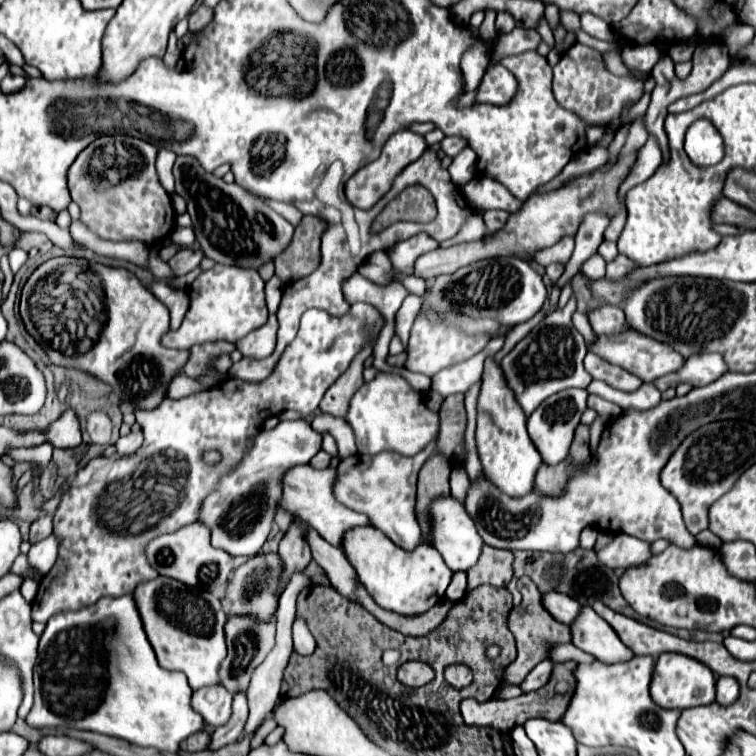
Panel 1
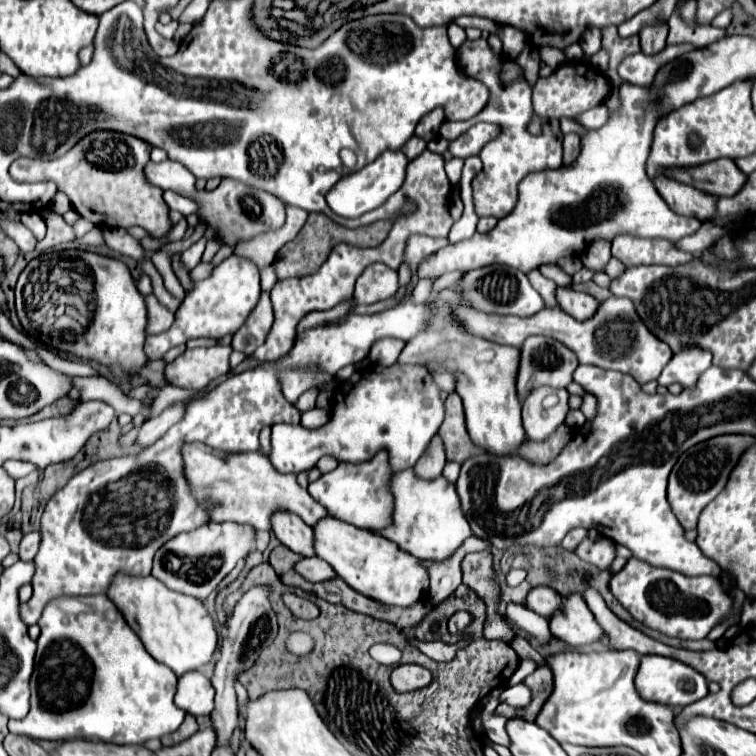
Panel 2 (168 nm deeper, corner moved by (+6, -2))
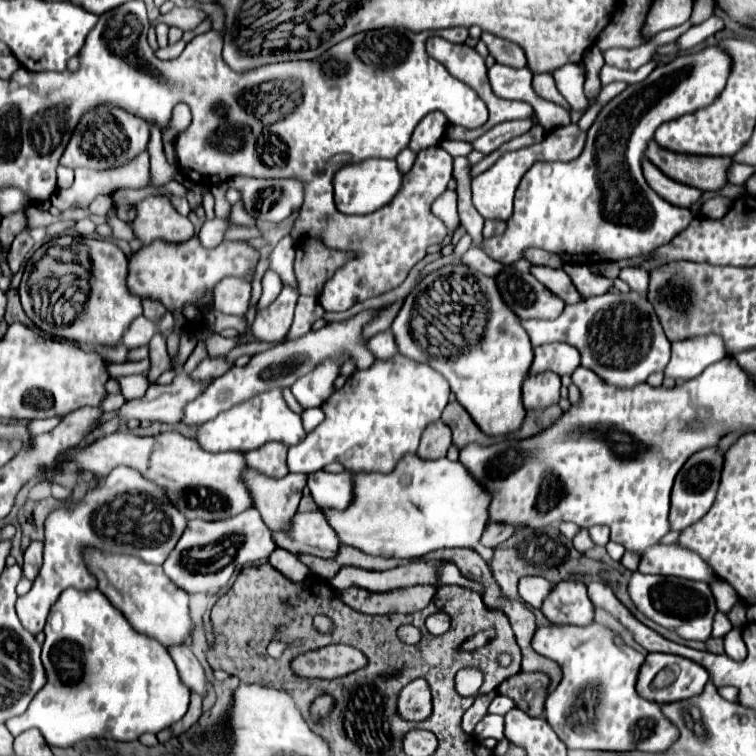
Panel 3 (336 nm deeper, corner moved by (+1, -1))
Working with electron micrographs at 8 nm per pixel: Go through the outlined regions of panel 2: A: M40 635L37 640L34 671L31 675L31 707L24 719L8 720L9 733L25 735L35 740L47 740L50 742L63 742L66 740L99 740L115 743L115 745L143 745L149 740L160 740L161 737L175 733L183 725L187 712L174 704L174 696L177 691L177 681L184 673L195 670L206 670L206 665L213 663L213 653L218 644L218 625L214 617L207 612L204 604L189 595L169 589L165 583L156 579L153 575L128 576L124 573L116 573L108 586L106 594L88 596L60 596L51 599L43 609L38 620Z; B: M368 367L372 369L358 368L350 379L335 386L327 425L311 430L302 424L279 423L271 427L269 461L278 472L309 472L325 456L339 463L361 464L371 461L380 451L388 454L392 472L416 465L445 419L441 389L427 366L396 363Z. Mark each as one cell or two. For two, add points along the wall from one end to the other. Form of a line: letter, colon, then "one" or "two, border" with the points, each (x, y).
A: two, border (106, 594), (119, 610), (123, 619), (145, 650), (160, 663), (165, 664), (178, 678)
B: one

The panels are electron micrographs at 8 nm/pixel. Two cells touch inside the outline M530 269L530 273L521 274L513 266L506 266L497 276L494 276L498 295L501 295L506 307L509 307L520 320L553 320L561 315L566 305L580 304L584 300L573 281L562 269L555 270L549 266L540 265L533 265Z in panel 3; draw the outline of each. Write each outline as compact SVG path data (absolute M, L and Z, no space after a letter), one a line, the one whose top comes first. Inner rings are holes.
M533 265L530 269L531 275L544 284L551 293L563 300L566 305L580 304L584 300L573 281L562 269L555 270L549 266L540 265Z
M506 266L494 276L498 295L506 307L520 320L553 320L565 309L565 302L536 280L531 273L521 274L513 266Z

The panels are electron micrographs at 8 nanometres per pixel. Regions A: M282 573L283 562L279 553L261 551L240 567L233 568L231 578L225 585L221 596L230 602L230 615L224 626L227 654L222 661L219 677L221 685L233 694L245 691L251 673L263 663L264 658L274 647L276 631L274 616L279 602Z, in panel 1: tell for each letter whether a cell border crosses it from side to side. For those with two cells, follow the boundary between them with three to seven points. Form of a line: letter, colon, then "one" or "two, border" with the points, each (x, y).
A: two, border (229, 616), (248, 615), (258, 621), (269, 621), (273, 618)

